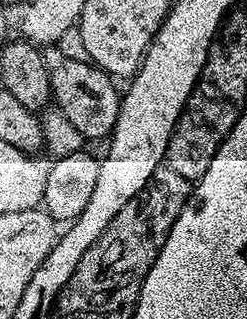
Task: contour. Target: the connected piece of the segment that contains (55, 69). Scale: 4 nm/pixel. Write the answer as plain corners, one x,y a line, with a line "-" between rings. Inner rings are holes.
57,44
47,45
42,49
42,58
44,59
44,67
50,76
50,92
52,101
57,112
60,112
68,119
68,123
72,123
72,127
76,127
78,134
87,142
98,141
109,138
110,132
116,127
116,115
120,111
120,89
117,89
115,78
105,73
99,65
95,65
93,61
79,61
77,56
66,53

